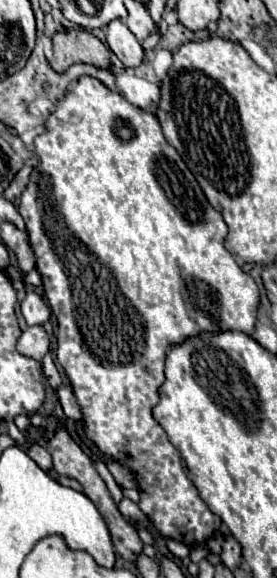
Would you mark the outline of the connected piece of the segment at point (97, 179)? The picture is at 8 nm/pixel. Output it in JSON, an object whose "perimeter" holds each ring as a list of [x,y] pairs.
{"perimeter":[[[82,76],[78,80],[78,88],[70,90],[66,94],[66,98],[58,102],[56,110],[46,120],[46,132],[36,136],[36,140],[34,140],[34,152],[36,152],[40,164],[32,170],[30,184],[20,198],[20,208],[18,210],[20,210],[20,214],[26,222],[26,228],[28,228],[30,246],[32,246],[34,256],[36,256],[36,270],[42,276],[46,298],[50,302],[52,312],[58,318],[56,358],[58,358],[60,366],[64,368],[64,372],[66,372],[66,376],[72,384],[76,402],[82,410],[84,432],[86,432],[88,440],[92,440],[102,454],[114,458],[116,462],[120,462],[122,466],[130,468],[136,474],[138,490],[140,490],[138,506],[152,520],[152,524],[156,526],[156,530],[164,538],[178,540],[186,546],[204,544],[220,532],[222,522],[200,500],[196,486],[186,476],[180,452],[170,444],[166,432],[162,430],[162,426],[152,416],[152,408],[158,404],[158,388],[164,384],[164,360],[166,360],[168,348],[176,346],[176,344],[182,344],[188,338],[192,338],[196,334],[202,334],[202,332],[236,330],[236,332],[244,332],[244,334],[252,336],[254,328],[256,328],[260,290],[258,290],[256,282],[252,280],[252,276],[244,274],[242,268],[236,264],[234,256],[224,248],[224,240],[228,236],[228,226],[226,226],[222,214],[216,212],[210,206],[206,196],[200,192],[200,186],[198,186],[196,178],[192,176],[192,172],[188,170],[188,166],[184,164],[184,160],[180,158],[176,148],[166,142],[158,118],[152,116],[150,112],[144,112],[144,110],[136,108],[134,104],[130,104],[118,92],[108,90],[96,78]]]}

